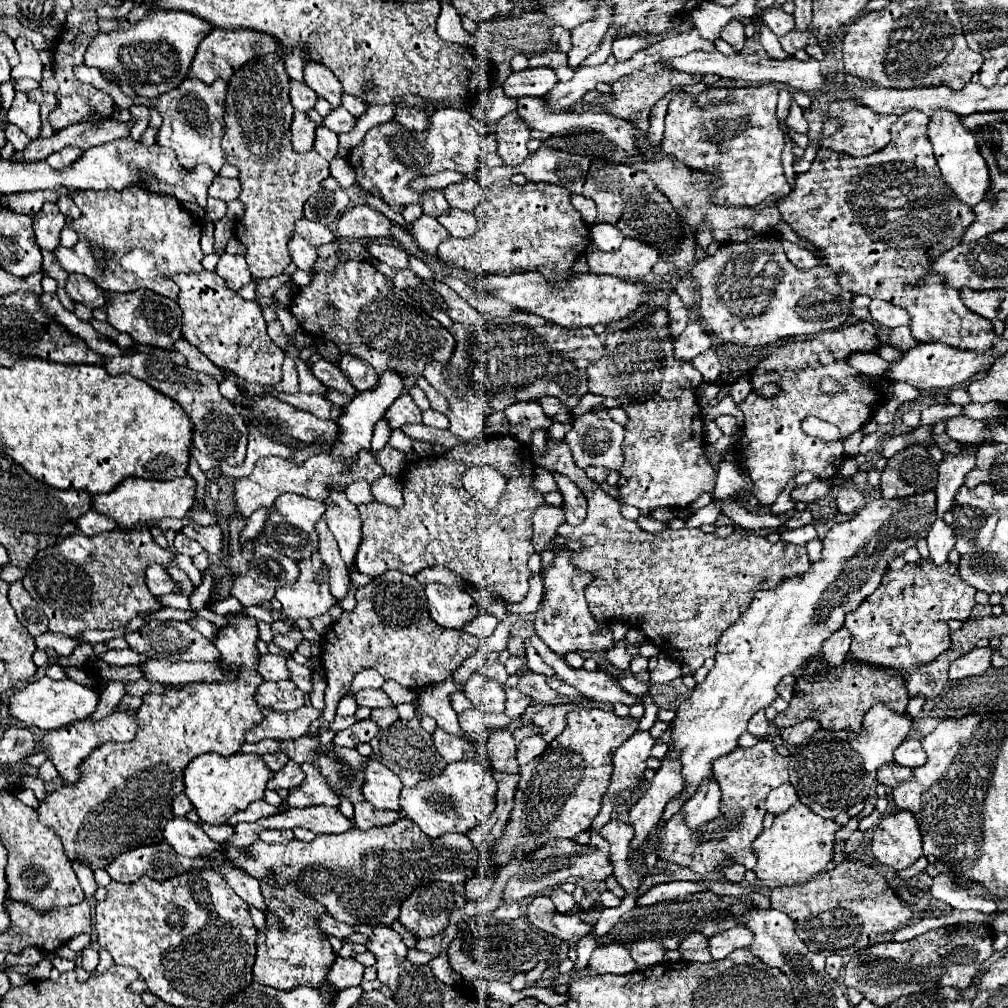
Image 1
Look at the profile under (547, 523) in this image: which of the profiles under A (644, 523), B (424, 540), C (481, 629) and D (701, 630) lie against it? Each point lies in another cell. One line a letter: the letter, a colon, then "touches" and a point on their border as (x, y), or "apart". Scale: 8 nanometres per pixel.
A: apart
B: touches (532, 526)
C: apart
D: touches (558, 527)

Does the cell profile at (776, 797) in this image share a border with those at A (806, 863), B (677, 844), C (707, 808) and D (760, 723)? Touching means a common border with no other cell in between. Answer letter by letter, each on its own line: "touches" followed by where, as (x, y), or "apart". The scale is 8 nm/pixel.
A: touches (787, 809)
B: touches (770, 791)
C: apart
D: apart

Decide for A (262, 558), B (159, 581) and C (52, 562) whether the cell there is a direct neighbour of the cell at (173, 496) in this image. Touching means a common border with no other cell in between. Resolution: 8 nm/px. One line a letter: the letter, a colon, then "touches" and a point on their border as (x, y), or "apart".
A: apart
B: apart
C: touches (132, 529)

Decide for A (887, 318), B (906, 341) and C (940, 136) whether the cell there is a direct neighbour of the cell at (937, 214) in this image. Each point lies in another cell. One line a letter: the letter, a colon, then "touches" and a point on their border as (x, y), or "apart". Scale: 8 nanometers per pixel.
A: touches (896, 305)
B: touches (912, 334)
C: touches (939, 169)

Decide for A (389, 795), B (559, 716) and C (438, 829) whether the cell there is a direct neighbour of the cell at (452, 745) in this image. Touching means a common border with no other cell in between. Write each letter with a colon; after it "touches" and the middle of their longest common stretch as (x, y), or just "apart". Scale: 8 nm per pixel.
A: apart
B: apart
C: touches (466, 759)

